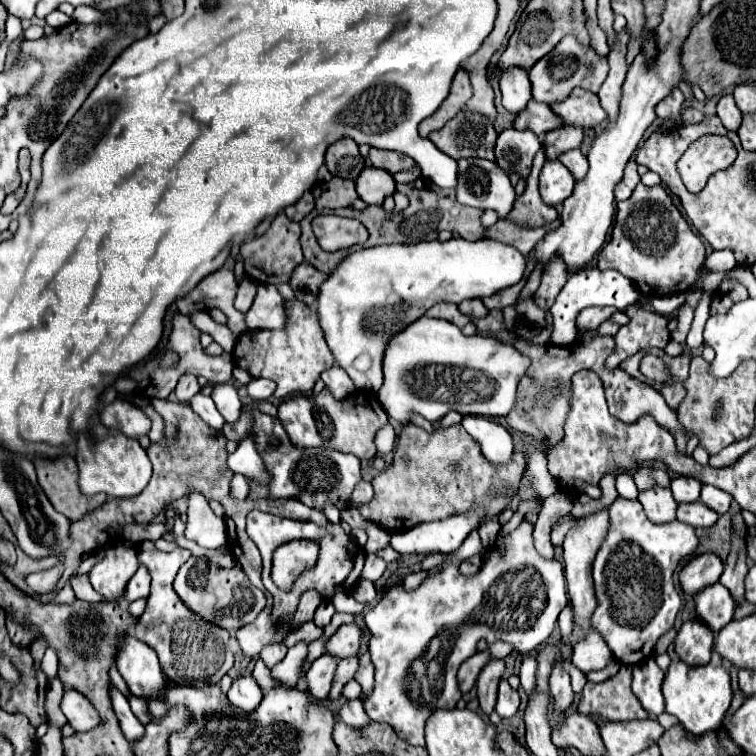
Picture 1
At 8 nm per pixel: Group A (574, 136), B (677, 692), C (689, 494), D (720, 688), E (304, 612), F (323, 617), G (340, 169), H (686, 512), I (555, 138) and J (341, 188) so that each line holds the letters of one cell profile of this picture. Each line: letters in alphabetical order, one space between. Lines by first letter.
A I
B D
C
E
F
G
H
J

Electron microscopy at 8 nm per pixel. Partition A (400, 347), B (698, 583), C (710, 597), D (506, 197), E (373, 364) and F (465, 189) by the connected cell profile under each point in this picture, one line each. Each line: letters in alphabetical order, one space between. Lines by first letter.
A
B
C
D F
E

